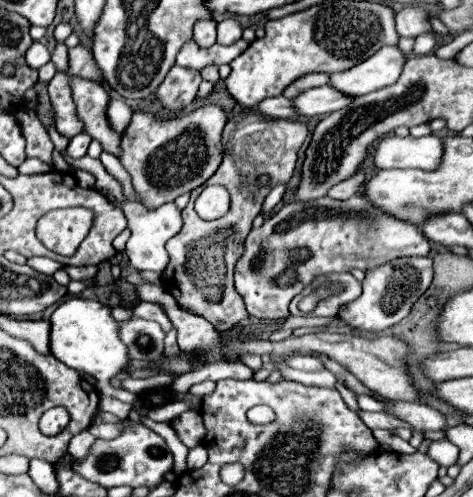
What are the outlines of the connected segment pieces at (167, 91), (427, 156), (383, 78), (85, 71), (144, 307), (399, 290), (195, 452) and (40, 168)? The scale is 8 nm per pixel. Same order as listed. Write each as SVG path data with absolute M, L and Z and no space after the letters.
M174 66L160 84L156 98L166 110L176 114L194 102L200 82L202 82L200 72Z
M396 134L384 136L376 142L372 156L376 168L422 168L432 170L442 156L442 138L430 134L424 138L400 138Z
M384 46L368 60L344 72L332 74L328 86L336 88L338 92L344 92L344 96L358 98L372 90L394 84L402 72L404 60L406 58L398 50L398 46Z
M78 44L76 48L70 50L70 74L82 76L88 80L100 80L102 78L102 72L94 64L92 52L82 44Z
M140 302L136 308L132 308L132 316L144 318L144 320L154 320L154 322L158 322L164 328L164 332L170 332L172 330L172 324L170 324L168 316L164 314L164 310L158 304Z
M430 256L396 258L388 264L382 264L380 268L372 268L372 272L366 272L362 296L356 298L354 302L348 302L344 308L340 308L338 318L354 330L382 332L398 324L402 318L410 314L412 304L428 290L430 282L432 282L432 258Z
M198 445L189 450L187 455L188 471L201 468L208 460L208 451L206 446Z
M26 158L26 162L22 166L18 166L18 172L23 175L37 175L48 172L48 170L52 170L52 168L36 158Z

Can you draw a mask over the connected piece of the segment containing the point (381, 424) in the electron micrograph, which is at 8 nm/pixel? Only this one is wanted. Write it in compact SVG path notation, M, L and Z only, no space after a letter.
M360 412L358 414L360 420L370 428L370 430L376 430L376 428L396 428L396 426L404 426L404 428L410 428L406 422L402 422L400 418L392 416L392 414L386 414L386 412Z

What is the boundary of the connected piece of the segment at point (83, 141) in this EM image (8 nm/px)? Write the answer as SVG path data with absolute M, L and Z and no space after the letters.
M80 132L78 136L74 136L72 140L70 140L70 144L68 144L68 156L70 158L82 158L84 154L86 154L86 148L88 148L88 144L90 144L90 136L88 134L84 134L84 132Z

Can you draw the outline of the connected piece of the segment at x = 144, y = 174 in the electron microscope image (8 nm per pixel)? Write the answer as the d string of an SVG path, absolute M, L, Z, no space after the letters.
M206 104L188 114L176 114L168 120L134 112L120 140L120 164L130 174L140 202L148 210L154 210L166 202L174 202L180 194L202 186L222 162L220 136L224 126L226 114L214 104Z

